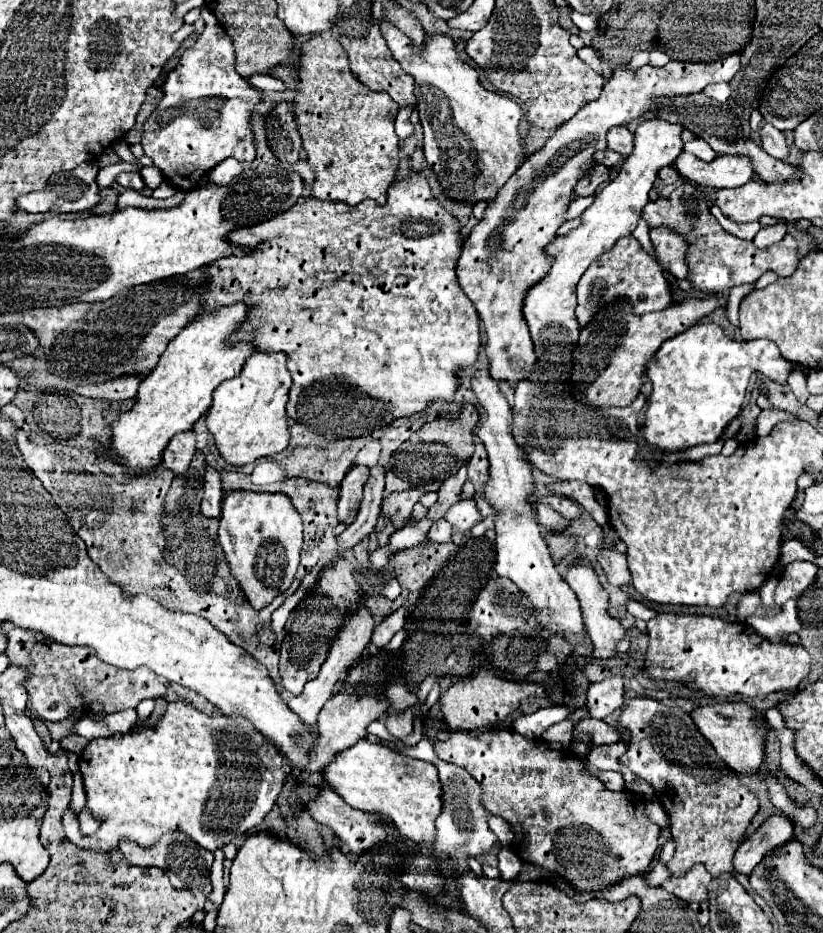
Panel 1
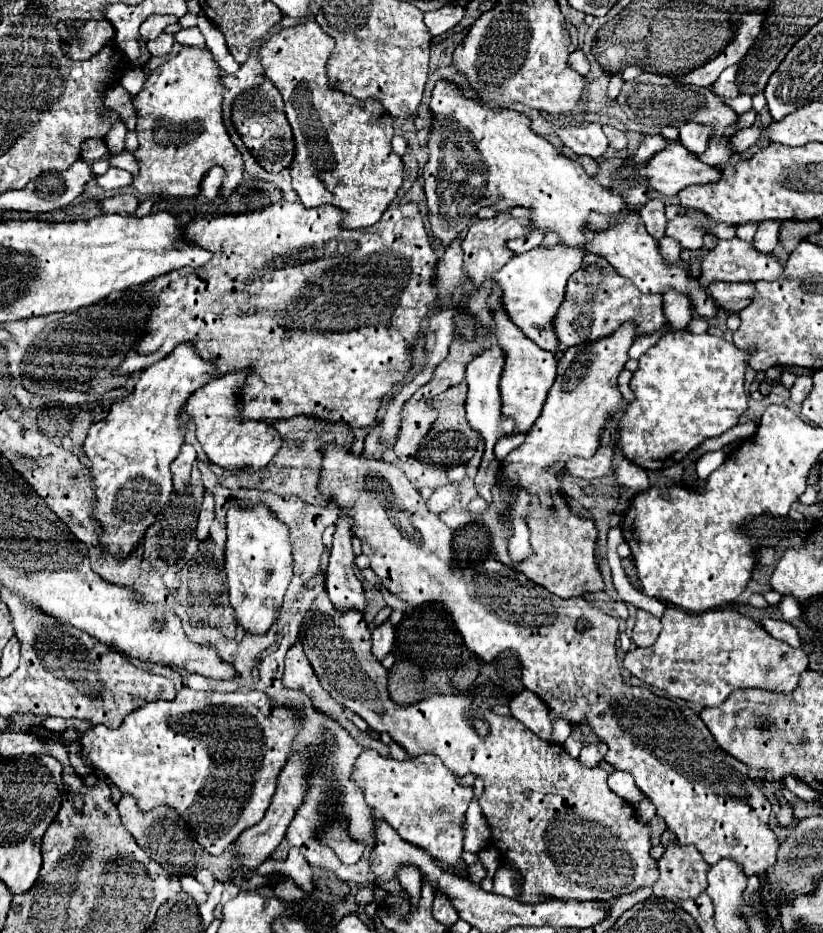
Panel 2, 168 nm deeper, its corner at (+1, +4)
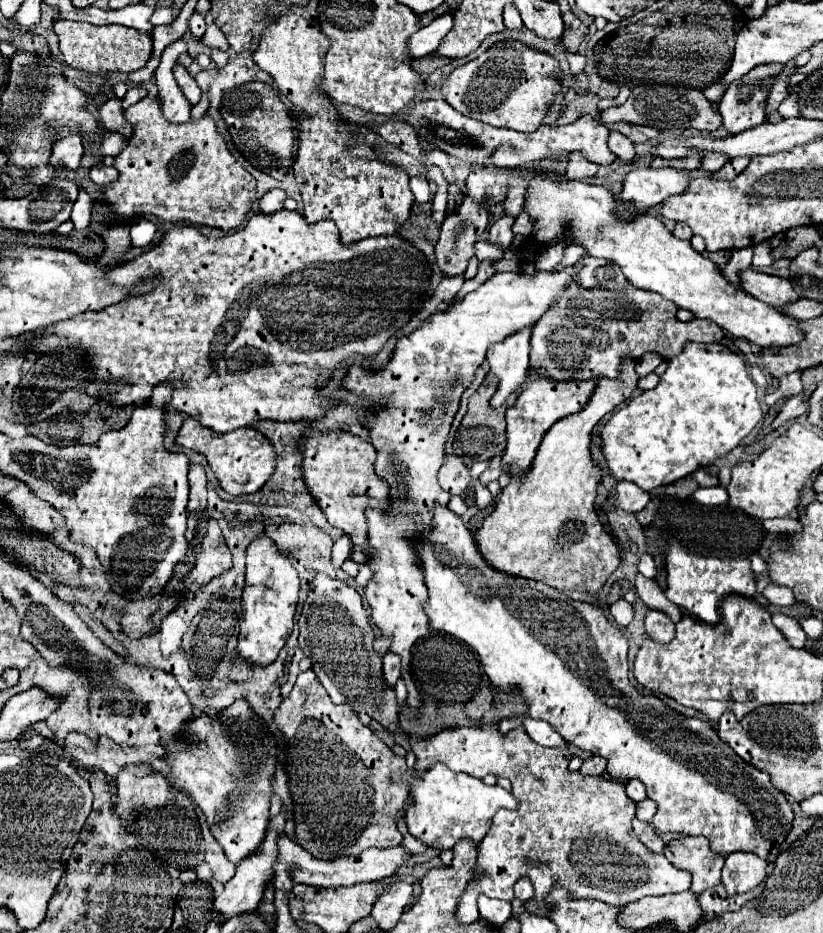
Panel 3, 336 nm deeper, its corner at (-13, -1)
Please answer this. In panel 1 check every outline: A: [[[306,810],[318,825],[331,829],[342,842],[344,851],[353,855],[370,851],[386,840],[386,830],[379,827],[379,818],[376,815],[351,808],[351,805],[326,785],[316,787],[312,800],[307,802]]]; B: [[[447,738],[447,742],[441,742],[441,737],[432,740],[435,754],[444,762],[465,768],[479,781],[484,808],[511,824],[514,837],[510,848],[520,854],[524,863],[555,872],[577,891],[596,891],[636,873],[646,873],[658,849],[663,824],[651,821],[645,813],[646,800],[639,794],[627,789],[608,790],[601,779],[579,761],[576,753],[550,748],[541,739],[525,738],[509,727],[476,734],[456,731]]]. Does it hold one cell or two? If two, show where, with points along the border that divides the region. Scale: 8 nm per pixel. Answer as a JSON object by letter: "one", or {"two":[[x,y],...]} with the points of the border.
{"A":"one","B":"one"}

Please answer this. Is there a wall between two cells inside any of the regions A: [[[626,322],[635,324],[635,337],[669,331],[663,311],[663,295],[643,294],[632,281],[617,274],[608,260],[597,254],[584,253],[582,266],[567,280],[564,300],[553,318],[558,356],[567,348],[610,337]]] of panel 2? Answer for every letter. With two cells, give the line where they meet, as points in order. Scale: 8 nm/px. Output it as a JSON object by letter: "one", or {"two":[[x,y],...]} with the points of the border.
{"A":"one"}

